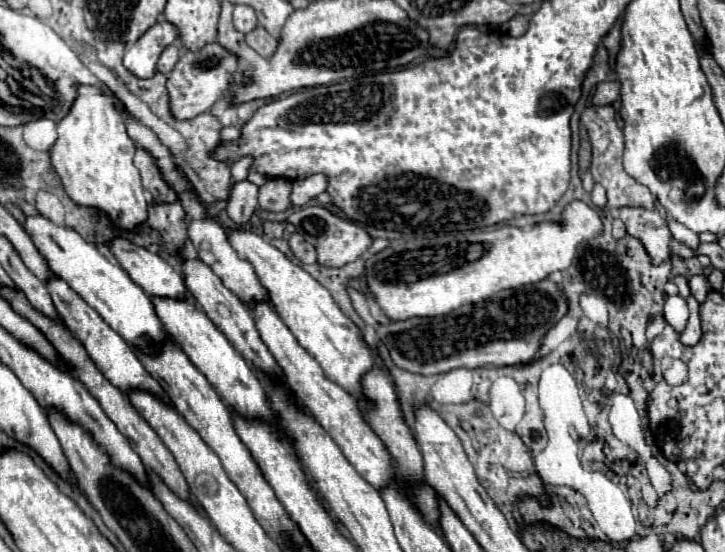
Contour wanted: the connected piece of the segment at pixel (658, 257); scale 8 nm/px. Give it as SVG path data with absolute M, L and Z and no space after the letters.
M620 207L616 215L624 221L628 235L638 237L642 241L648 255L652 257L652 263L662 263L672 253L678 253L684 259L696 255L692 249L672 239L668 225L660 217L660 213L640 207Z

